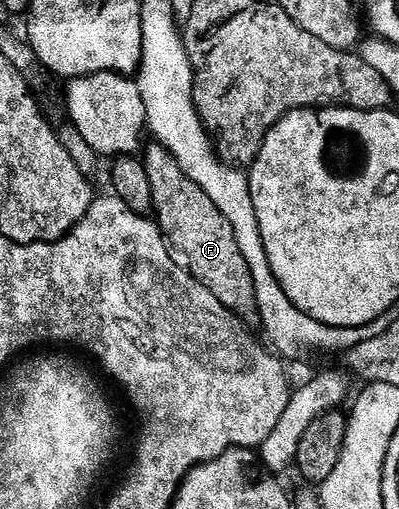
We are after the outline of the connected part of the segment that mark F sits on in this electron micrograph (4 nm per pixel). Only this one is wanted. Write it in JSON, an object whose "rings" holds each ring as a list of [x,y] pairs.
{"rings":[[[156,144],[148,146],[144,147],[143,161],[147,177],[151,179],[153,214],[166,242],[178,255],[181,253],[185,257],[184,269],[193,275],[196,282],[203,284],[219,304],[242,320],[256,319],[257,297],[251,272],[247,268],[247,260],[243,260],[243,252],[239,252],[239,240],[235,240],[235,232],[227,216],[223,216],[223,212],[215,208],[211,196],[207,196],[207,192],[203,192],[199,184],[179,168],[167,148]]]}

